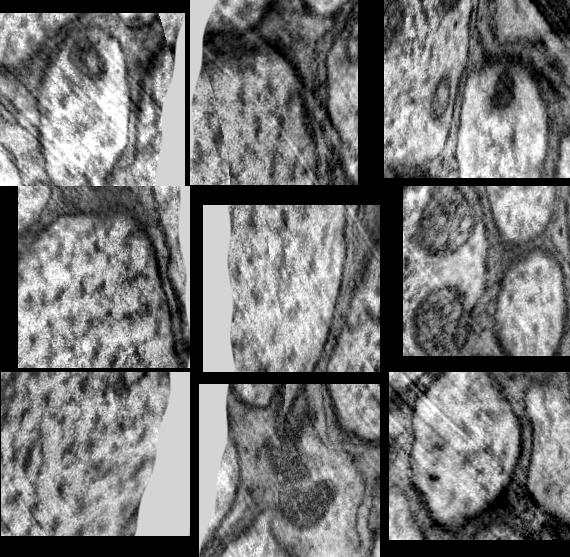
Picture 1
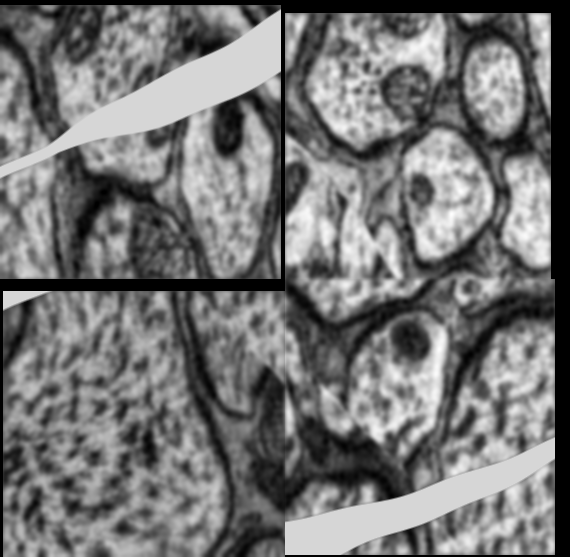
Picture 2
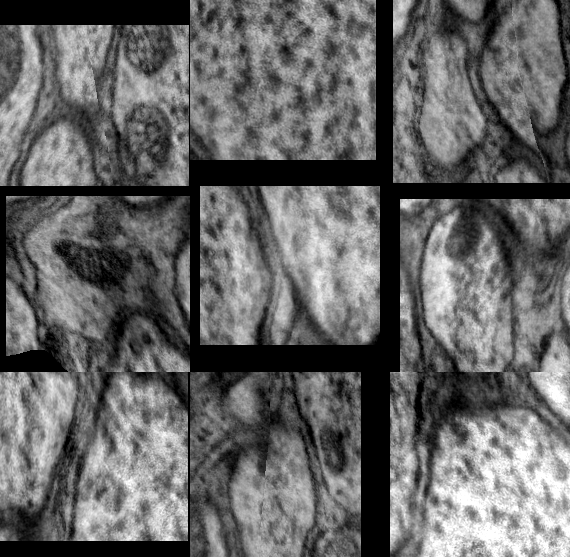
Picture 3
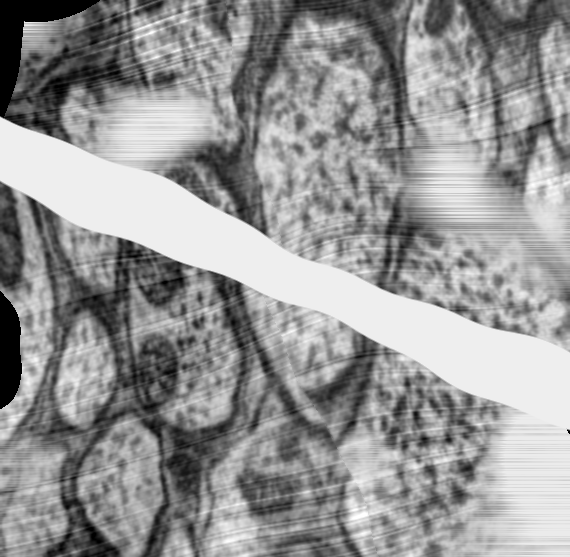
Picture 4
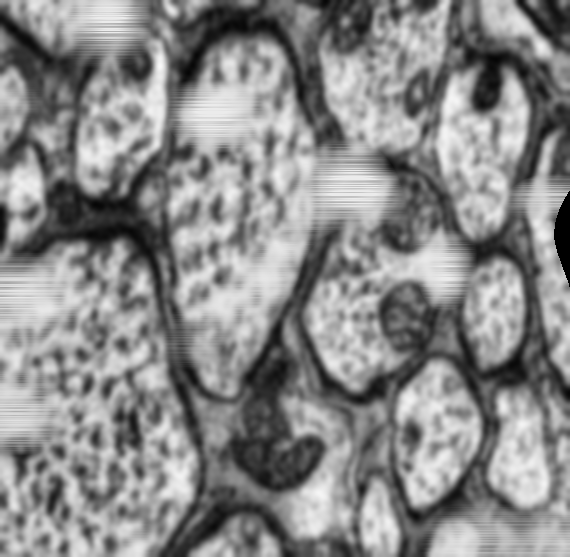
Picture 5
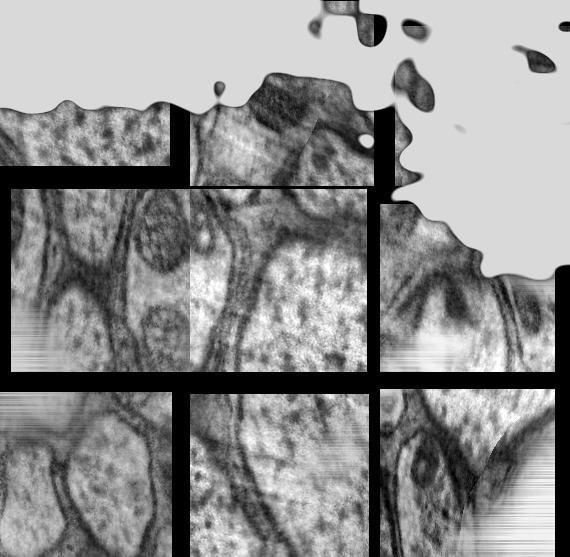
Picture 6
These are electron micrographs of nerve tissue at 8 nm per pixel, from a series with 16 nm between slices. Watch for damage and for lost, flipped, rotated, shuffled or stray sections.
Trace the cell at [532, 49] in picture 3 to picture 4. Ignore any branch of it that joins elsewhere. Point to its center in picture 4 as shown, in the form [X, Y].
[118, 481]

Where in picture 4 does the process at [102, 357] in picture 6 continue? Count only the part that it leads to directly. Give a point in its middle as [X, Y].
[86, 374]

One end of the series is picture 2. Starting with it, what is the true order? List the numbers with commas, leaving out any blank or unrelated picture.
2, 5, 1, 6, 3, 4

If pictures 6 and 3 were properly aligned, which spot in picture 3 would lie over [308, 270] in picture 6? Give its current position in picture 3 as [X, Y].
[136, 400]

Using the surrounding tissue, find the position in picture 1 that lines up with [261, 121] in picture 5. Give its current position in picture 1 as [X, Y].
[263, 141]

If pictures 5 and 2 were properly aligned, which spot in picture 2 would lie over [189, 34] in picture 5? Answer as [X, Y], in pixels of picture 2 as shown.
[478, 321]

